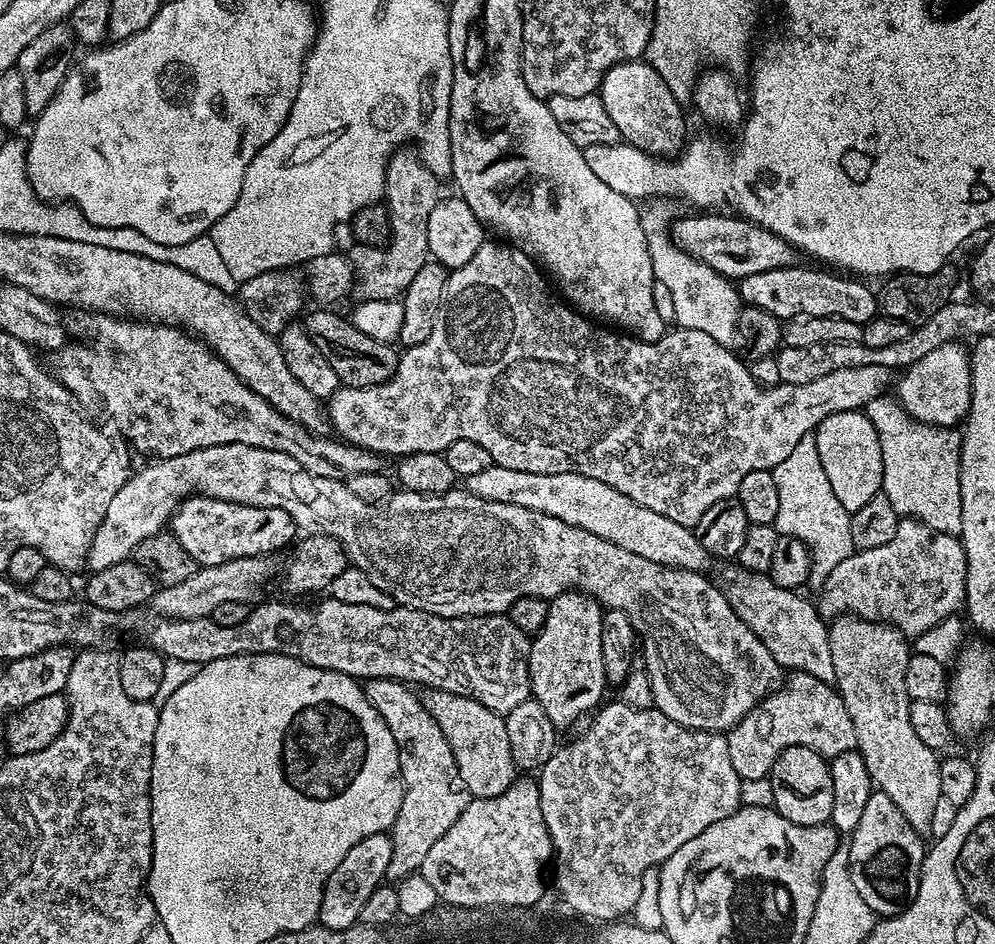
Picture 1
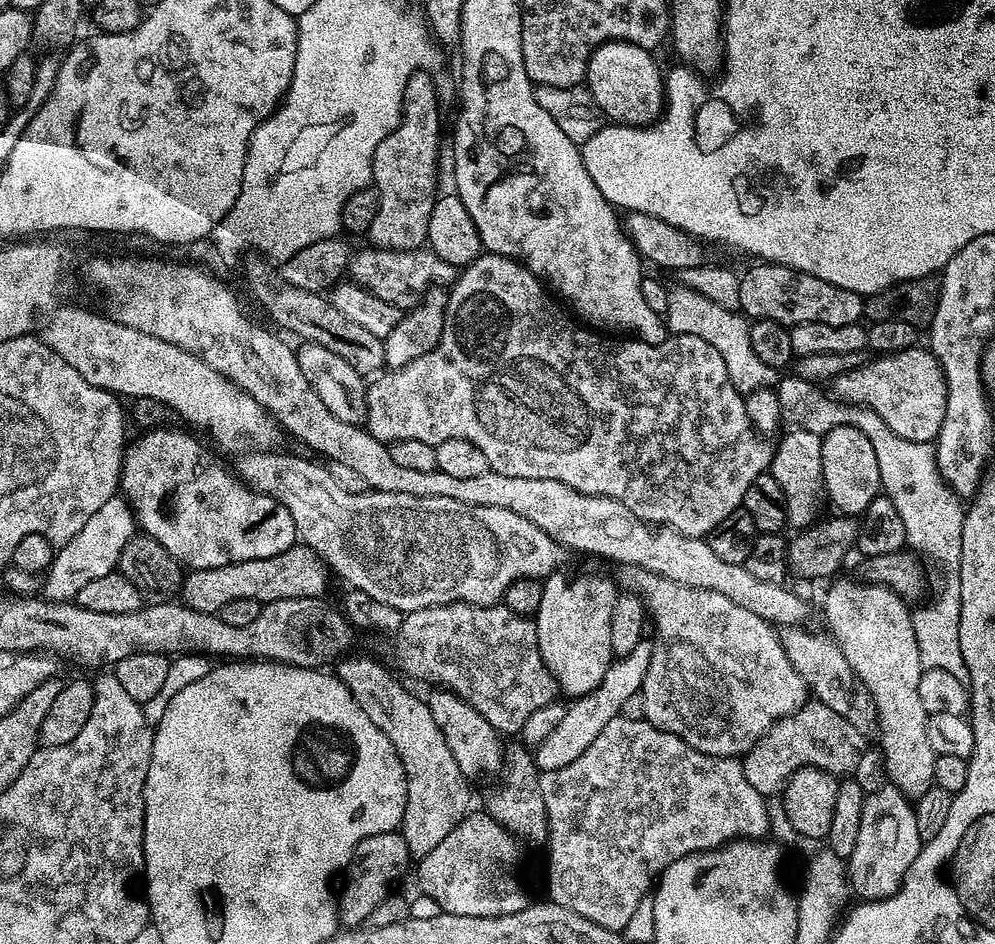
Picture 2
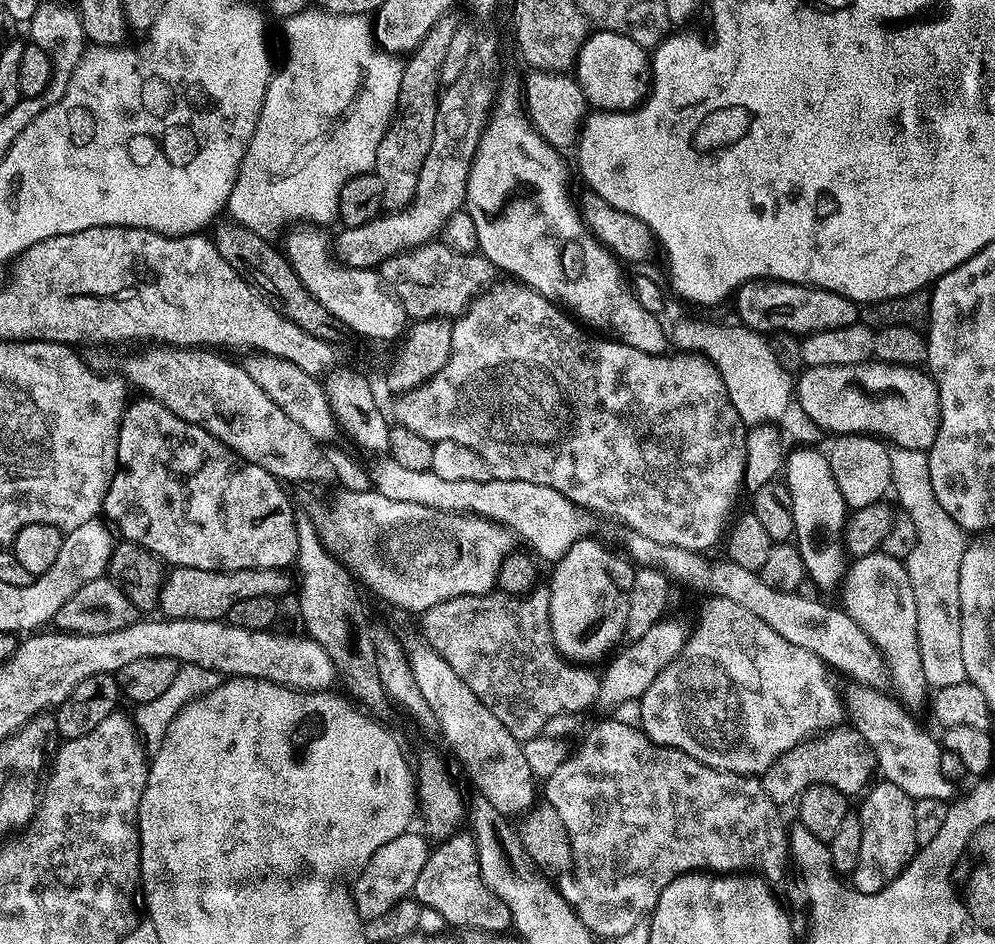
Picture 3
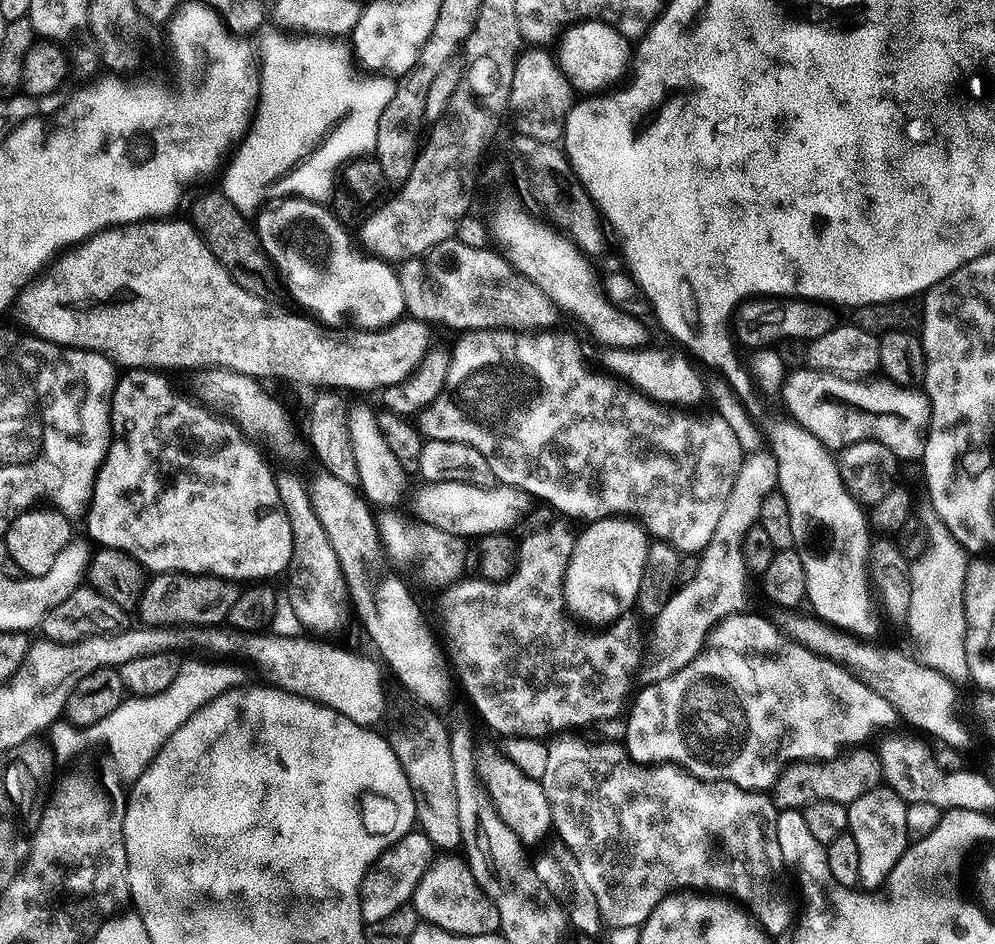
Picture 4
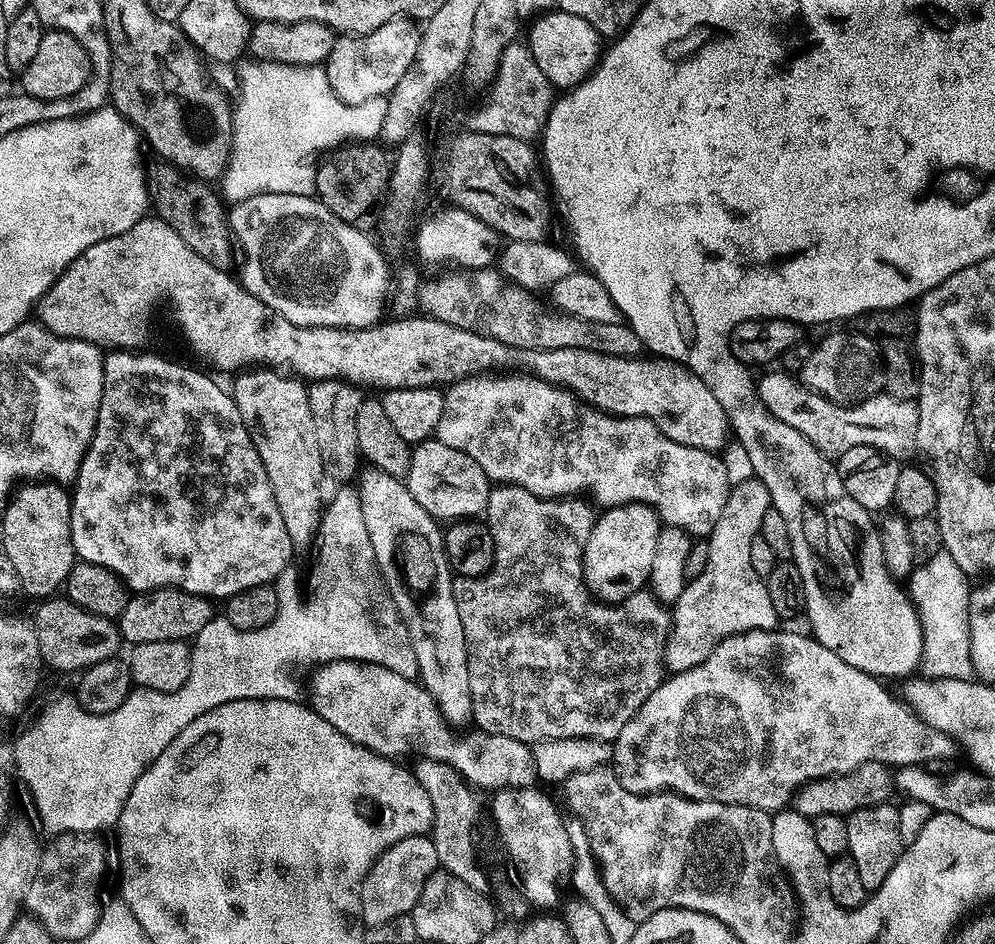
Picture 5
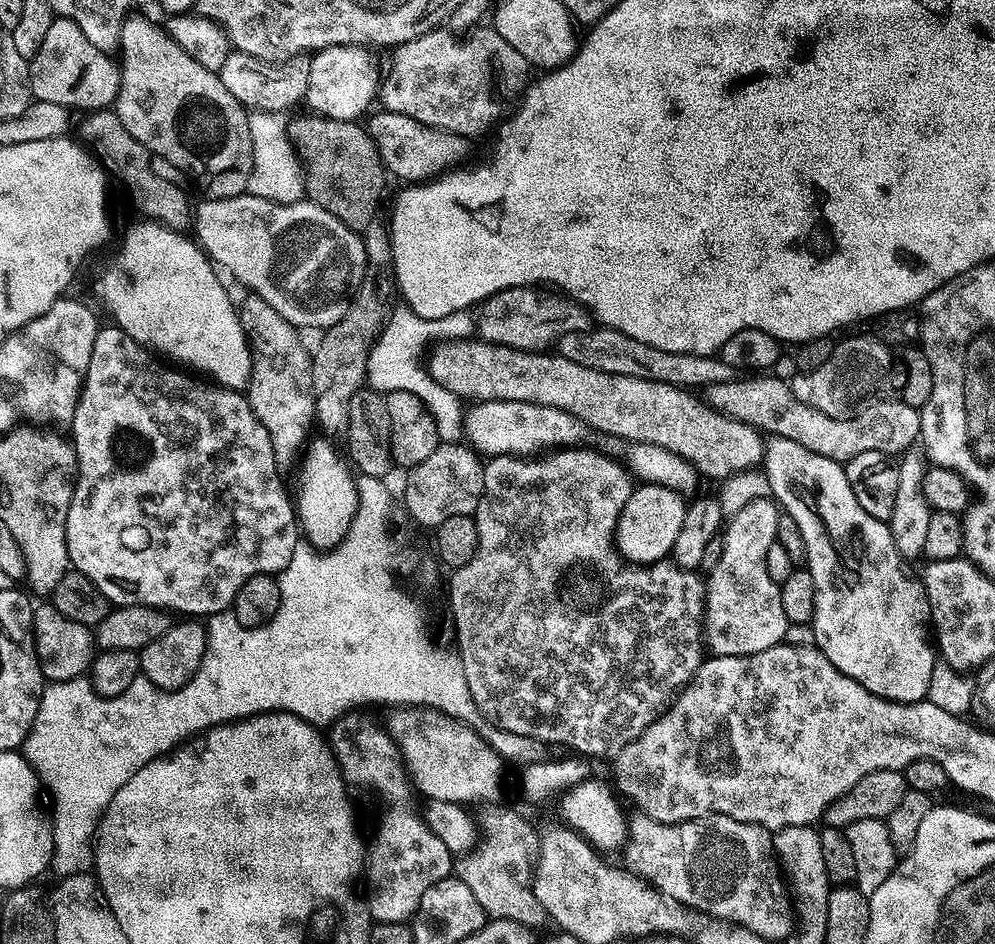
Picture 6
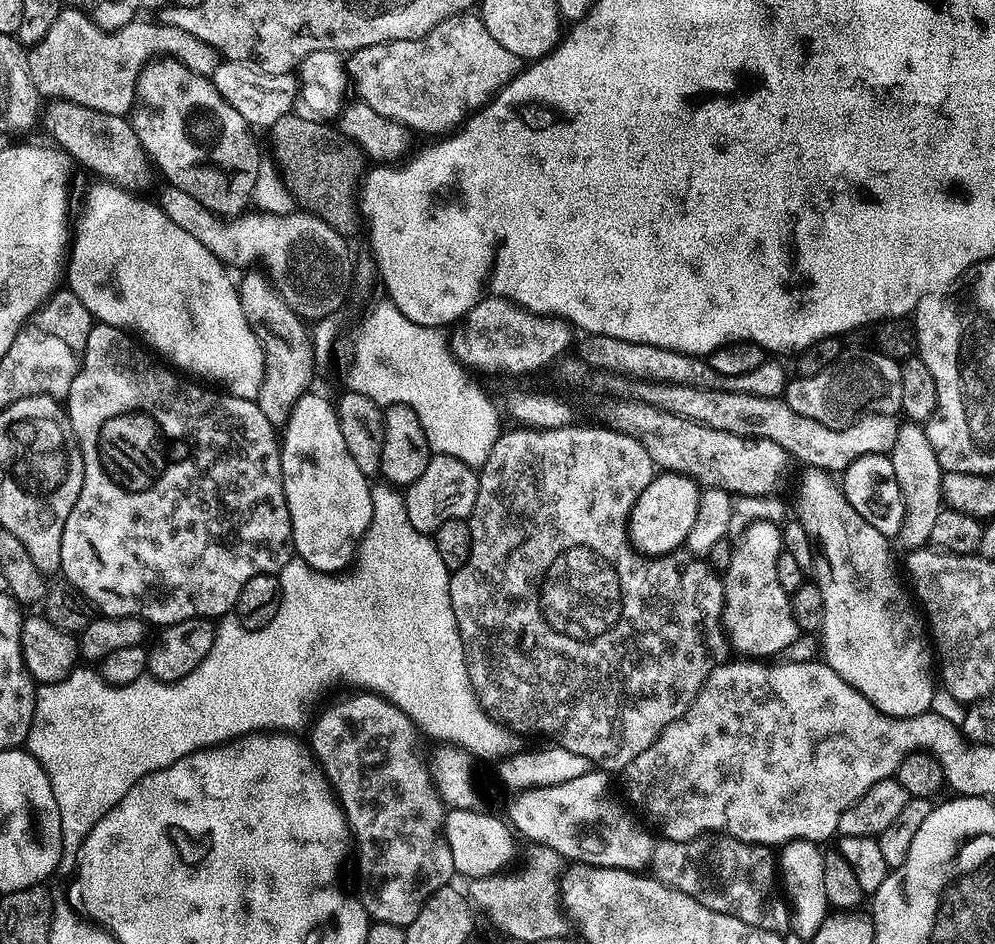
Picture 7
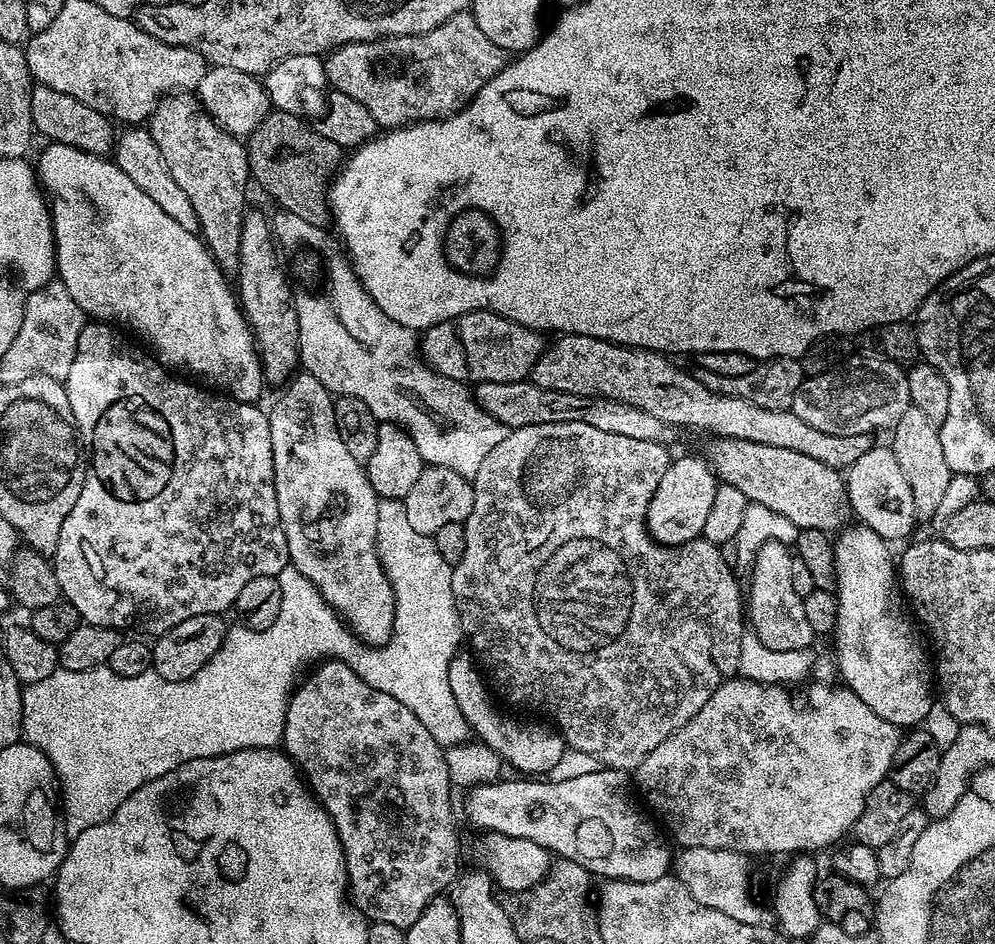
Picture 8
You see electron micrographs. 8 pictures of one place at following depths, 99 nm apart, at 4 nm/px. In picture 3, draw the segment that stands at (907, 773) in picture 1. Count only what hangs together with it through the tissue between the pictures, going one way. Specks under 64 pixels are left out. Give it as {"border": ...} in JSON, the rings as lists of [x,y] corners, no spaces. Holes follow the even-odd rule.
{"border":[[[882,550],[865,556],[857,555],[855,559],[842,581],[845,592],[842,607],[879,648],[891,681],[900,689],[899,695],[920,696],[928,683],[922,674],[922,658],[918,654],[918,610],[914,610],[914,586],[910,586],[905,561]]]}

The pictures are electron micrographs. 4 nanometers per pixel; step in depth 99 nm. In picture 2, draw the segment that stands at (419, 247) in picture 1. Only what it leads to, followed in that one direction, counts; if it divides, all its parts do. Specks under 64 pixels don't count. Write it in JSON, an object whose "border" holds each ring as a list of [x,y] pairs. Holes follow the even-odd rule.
{"border":[[[431,71],[416,72],[406,82],[404,114],[400,125],[374,150],[372,184],[378,194],[378,218],[366,234],[371,247],[394,252],[411,252],[428,239],[428,223],[438,199],[436,159],[440,156],[440,110],[436,106],[436,86]]]}

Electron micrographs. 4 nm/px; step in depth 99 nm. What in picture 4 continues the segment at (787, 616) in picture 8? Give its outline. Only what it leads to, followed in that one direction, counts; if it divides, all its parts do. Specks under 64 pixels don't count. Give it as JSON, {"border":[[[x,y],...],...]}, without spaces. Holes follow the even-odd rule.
{"border":[[[769,455],[745,457],[744,463],[738,470],[738,478],[734,478],[734,490],[730,490],[730,498],[726,498],[726,507],[722,510],[722,519],[718,521],[718,527],[714,534],[710,534],[710,542],[700,553],[700,565],[698,574],[687,577],[673,592],[672,597],[666,602],[666,606],[655,616],[656,644],[664,656],[676,656],[684,648],[685,661],[693,660],[708,642],[708,636],[712,629],[725,620],[728,616],[743,613],[748,604],[748,580],[750,573],[746,570],[746,562],[742,558],[742,542],[751,528],[757,527],[762,510],[762,502],[776,488],[776,466]]]}

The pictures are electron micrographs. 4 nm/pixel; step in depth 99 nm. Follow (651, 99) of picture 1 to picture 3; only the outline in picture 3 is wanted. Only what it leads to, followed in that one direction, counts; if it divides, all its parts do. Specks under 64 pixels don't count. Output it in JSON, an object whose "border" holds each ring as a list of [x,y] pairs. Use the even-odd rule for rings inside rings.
{"border":[[[593,32],[576,55],[574,78],[584,91],[585,101],[593,109],[621,112],[635,107],[647,96],[652,78],[650,56],[638,42],[622,34]]]}

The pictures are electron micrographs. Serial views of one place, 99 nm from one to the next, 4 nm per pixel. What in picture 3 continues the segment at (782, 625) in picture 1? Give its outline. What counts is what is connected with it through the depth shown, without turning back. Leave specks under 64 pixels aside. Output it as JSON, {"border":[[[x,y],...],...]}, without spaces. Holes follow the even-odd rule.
{"border":[[[860,686],[855,690],[857,692],[852,696],[852,704],[850,700],[850,710],[851,713],[852,710],[854,712],[854,727],[862,734],[862,738],[866,738],[876,755],[879,775],[898,786],[898,790],[906,790],[906,794],[915,801],[922,798],[951,801],[957,795],[957,785],[946,778],[946,774],[942,774],[941,741],[936,741],[930,733],[923,732],[908,717],[907,710],[899,704],[901,701],[891,700],[887,691],[867,686]]]}

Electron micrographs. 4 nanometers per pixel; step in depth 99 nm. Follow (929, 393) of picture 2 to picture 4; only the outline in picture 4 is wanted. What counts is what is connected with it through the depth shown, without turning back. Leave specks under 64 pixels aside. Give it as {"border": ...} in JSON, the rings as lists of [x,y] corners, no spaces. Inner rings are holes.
{"border":[[[810,367],[797,368],[789,371],[784,377],[784,383],[778,389],[778,397],[784,403],[784,408],[792,423],[810,430],[818,442],[825,444],[830,450],[849,448],[854,442],[877,440],[882,446],[892,451],[897,461],[919,461],[924,455],[924,438],[928,430],[930,406],[928,397],[916,388],[902,388],[890,380],[872,378],[867,382],[862,380],[843,380],[840,376],[826,375],[815,372]]]}

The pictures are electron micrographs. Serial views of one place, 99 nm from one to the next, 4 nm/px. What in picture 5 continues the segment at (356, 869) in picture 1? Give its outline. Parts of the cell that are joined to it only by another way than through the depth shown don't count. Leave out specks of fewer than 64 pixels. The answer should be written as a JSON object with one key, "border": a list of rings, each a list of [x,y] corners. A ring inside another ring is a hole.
{"border":[[[408,836],[405,840],[400,840],[397,844],[392,844],[386,851],[380,855],[370,866],[370,870],[364,876],[358,889],[360,893],[360,905],[365,925],[378,926],[382,922],[390,922],[390,918],[398,918],[411,913],[412,908],[418,902],[418,894],[422,894],[422,886],[440,868],[437,851],[434,848],[434,842],[428,836]]]}

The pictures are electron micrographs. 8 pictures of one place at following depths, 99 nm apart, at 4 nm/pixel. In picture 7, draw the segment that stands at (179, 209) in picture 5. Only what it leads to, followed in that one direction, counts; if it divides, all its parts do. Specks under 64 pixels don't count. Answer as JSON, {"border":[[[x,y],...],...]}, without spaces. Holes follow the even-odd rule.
{"border":[[[54,100],[43,109],[42,122],[43,120],[45,128],[52,135],[51,143],[58,146],[79,167],[81,164],[82,167],[97,172],[101,181],[111,182],[137,194],[143,193],[143,188],[151,186],[154,168],[144,153],[142,142],[138,142],[138,134],[134,134],[131,119],[102,114],[102,110],[90,110],[90,106]]]}

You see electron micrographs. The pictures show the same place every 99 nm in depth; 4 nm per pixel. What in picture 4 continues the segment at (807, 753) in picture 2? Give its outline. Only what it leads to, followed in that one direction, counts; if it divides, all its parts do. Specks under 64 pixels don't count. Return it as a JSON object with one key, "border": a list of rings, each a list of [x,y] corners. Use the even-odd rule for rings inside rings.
{"border":[[[867,747],[847,751],[835,760],[819,762],[801,762],[791,764],[783,775],[776,781],[774,789],[774,803],[777,809],[799,808],[801,810],[809,804],[822,802],[838,802],[845,806],[854,803],[864,794],[881,787],[884,779],[884,767],[879,755],[875,751],[867,752]]]}

